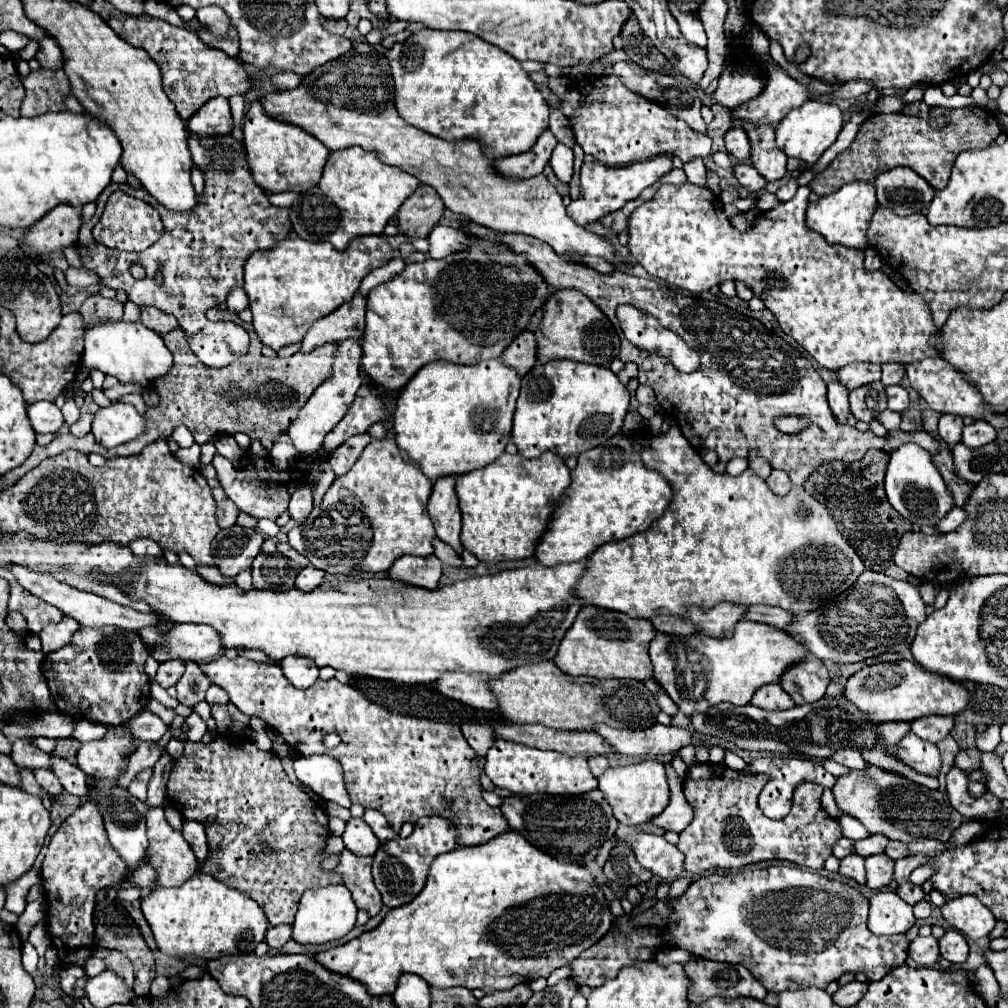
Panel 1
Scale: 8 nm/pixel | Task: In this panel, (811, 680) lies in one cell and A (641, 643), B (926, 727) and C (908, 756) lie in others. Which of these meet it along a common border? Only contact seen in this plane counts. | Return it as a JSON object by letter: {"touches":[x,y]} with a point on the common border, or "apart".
{"A":"apart","B":"apart","C":"apart"}

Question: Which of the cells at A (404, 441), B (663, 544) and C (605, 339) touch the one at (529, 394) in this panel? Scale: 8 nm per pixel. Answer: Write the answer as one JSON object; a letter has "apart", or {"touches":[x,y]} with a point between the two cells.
{"A":{"touches":[512,420]},"B":"apart","C":{"touches":[574,360]}}

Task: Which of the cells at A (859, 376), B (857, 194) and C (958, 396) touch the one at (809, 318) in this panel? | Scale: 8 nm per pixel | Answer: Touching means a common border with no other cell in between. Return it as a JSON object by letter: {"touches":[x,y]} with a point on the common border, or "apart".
{"A":{"touches":[859,361]},"B":{"touches":[824,237]},"C":{"touches":[922,359]}}

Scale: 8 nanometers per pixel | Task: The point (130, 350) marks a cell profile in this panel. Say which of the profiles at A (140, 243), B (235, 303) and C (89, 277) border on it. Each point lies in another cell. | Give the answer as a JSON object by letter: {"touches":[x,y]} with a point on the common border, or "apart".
{"A":"apart","B":"apart","C":"apart"}

